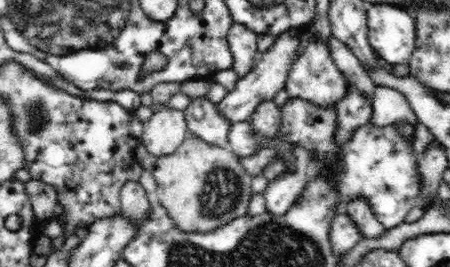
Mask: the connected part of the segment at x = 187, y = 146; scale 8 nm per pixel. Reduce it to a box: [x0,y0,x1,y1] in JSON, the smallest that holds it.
[136,134,252,231]

